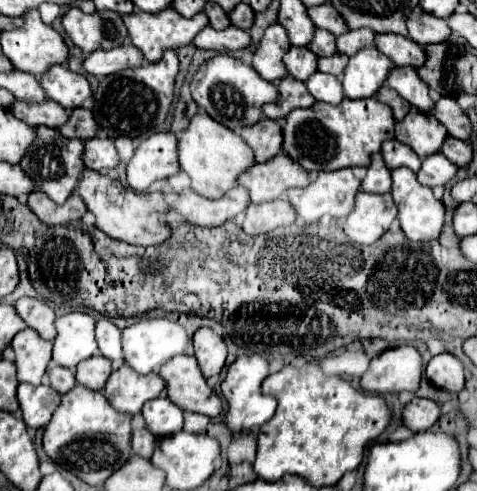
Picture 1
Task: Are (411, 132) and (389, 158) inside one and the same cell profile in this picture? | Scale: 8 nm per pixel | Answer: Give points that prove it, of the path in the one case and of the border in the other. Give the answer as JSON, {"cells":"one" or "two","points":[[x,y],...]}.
{"cells":"two","points":[[395,137],[400,142],[410,146],[423,161]]}

